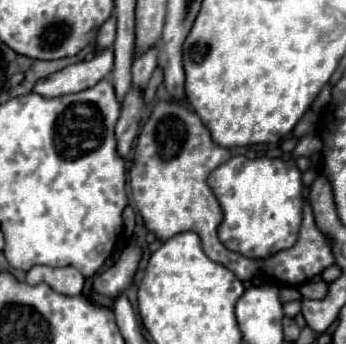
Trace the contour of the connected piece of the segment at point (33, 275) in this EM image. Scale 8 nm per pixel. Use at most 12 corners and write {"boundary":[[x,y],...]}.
{"boundary":[[33,267],[29,285],[47,283],[61,295],[81,293],[85,277],[75,267]]}

